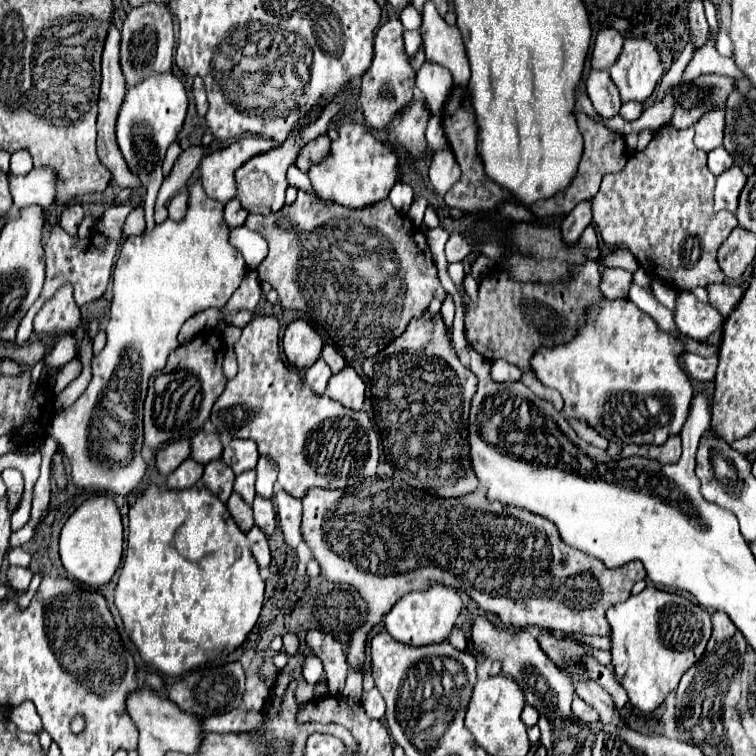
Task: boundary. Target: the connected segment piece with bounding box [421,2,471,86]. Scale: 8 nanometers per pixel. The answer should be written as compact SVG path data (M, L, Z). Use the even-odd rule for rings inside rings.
M427 2L423 10L421 36L423 36L427 60L449 68L453 74L453 82L467 86L471 72L469 72L469 62L465 56L461 34L455 26L445 24L445 20L437 14L431 2Z

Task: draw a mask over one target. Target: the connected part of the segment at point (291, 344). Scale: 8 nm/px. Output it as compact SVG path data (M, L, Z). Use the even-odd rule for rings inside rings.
M293 320L283 336L283 352L289 364L297 370L305 370L321 356L323 340L321 336L305 322Z

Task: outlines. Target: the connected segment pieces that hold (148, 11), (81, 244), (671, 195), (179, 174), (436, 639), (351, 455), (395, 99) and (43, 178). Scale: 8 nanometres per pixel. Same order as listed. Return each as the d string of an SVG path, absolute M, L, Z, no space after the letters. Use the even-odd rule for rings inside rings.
M147 2L139 8L133 8L121 28L121 72L127 86L139 84L147 76L167 74L173 66L173 22L171 12L165 4Z
M55 226L49 234L49 238L45 240L45 260L47 260L47 268L45 268L45 286L41 296L35 300L35 304L29 308L29 312L25 314L25 318L19 324L17 330L17 338L15 342L21 346L25 344L31 336L33 336L33 318L35 314L41 310L41 306L63 286L63 284L71 284L75 290L75 302L77 306L83 306L87 302L93 302L97 298L101 298L107 290L109 278L111 278L111 268L113 268L113 258L115 258L115 250L117 250L119 242L109 242L105 240L99 232L91 230L89 236L85 240L79 240L77 236L69 236L63 228Z
M661 126L643 150L643 156L633 152L621 172L603 176L601 188L593 198L593 222L599 226L607 244L627 248L651 278L665 280L679 292L691 292L697 286L721 284L725 274L717 264L717 250L737 226L737 218L727 210L713 210L713 188L715 176L707 168L707 152L693 144L693 128L677 130Z
M199 144L199 146L189 146L181 152L181 156L177 158L175 166L173 166L173 172L169 178L165 178L163 182L163 188L159 190L159 196L157 196L157 206L155 206L155 222L161 224L167 220L167 210L165 210L165 204L179 192L187 186L193 170L199 166L201 158L209 152L211 148Z
M433 584L423 592L409 592L405 594L385 616L385 628L387 632L409 646L427 646L427 644L439 644L447 640L451 628L455 626L455 620L461 610L461 598L455 588Z
M257 314L243 328L239 342L235 344L235 356L239 364L239 372L233 380L227 382L223 394L217 398L211 410L211 422L215 424L219 434L229 434L233 438L251 438L255 440L259 454L271 456L271 460L279 468L275 488L287 490L295 498L303 498L309 488L347 488L359 484L369 478L377 470L379 462L379 436L371 424L367 412L355 412L351 408L343 408L343 404L329 400L327 396L315 394L301 382L299 374L285 366L279 352L279 322L275 316Z
M397 18L387 20L383 26L377 28L377 34L375 34L373 64L363 76L361 94L359 94L359 102L361 102L363 116L365 116L365 124L371 126L371 128L385 128L391 122L391 118L399 110L403 110L413 98L415 72L409 66L409 56L405 54L403 36L401 34L403 34L403 26L401 26L401 22Z
M33 168L25 176L9 174L9 190L13 204L7 214L8 218L15 218L21 208L31 204L49 208L55 198L55 174L47 168Z

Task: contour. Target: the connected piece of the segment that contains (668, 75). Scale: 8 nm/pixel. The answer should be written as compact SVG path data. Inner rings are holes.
M693 38L689 40L689 44L685 46L685 50L681 52L681 56L675 60L675 64L665 72L665 76L661 78L661 86L659 86L659 92L657 92L657 98L661 98L671 86L675 86L679 80L681 80L681 72L683 72L683 68L687 66L687 62L693 58L693 52L695 52L695 48L693 48Z

